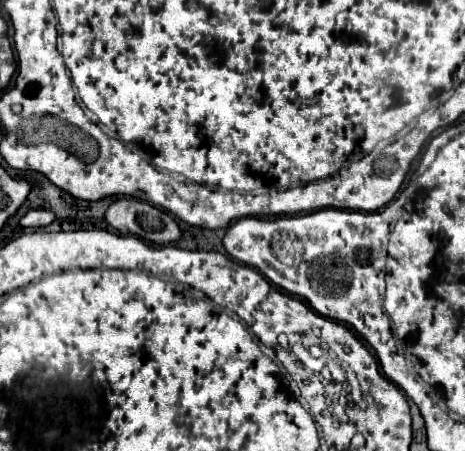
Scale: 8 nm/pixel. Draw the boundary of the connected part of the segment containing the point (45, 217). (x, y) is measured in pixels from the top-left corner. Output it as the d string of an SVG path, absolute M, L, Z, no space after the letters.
M30 210L20 218L20 226L42 228L42 226L48 226L52 220L54 220L54 214L50 210Z

